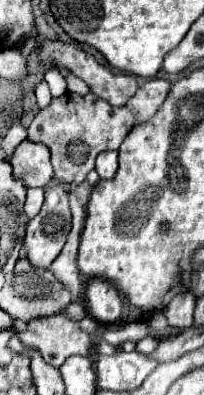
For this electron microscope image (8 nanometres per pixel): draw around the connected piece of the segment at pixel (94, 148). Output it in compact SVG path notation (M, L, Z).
M88 93L86 97L80 95L62 95L52 99L52 103L46 109L40 109L34 117L34 121L28 127L28 137L32 141L40 141L44 143L50 153L52 153L52 165L54 165L54 177L62 183L72 183L78 185L86 179L86 175L94 169L94 159L100 151L108 151L108 149L118 149L120 143L124 141L124 137L130 133L130 129L134 127L134 113L130 107L112 107L108 105L104 99L98 99L96 95Z

